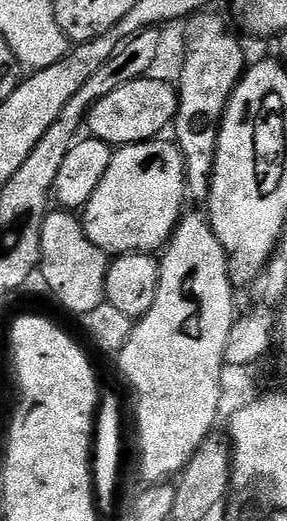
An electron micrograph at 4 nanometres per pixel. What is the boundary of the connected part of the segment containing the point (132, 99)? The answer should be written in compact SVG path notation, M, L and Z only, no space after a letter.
M152 75L141 77L119 90L111 90L107 98L99 98L89 107L87 117L88 135L95 140L107 142L110 146L141 144L145 140L155 140L162 135L165 127L177 119L177 90L165 80L153 80Z

